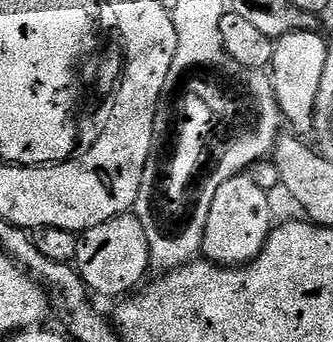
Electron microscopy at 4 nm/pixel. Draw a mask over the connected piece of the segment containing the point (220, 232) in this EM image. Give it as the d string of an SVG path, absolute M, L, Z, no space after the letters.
M242 175L227 179L219 191L215 191L215 199L211 199L211 212L207 214L207 227L203 235L201 253L208 260L215 261L220 265L245 265L253 261L263 251L265 240L269 238L274 228L273 205L269 202L270 194L259 183L255 183L252 176Z

